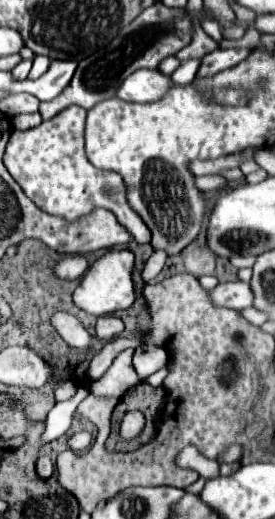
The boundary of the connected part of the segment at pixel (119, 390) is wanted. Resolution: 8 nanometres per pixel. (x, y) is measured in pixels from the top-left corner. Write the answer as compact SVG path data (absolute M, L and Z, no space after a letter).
M128 348L124 350L116 360L114 364L108 368L108 372L90 384L90 394L94 396L100 396L100 398L116 398L120 400L130 388L146 382L146 378L140 378L132 366L132 356L134 356L134 350Z

